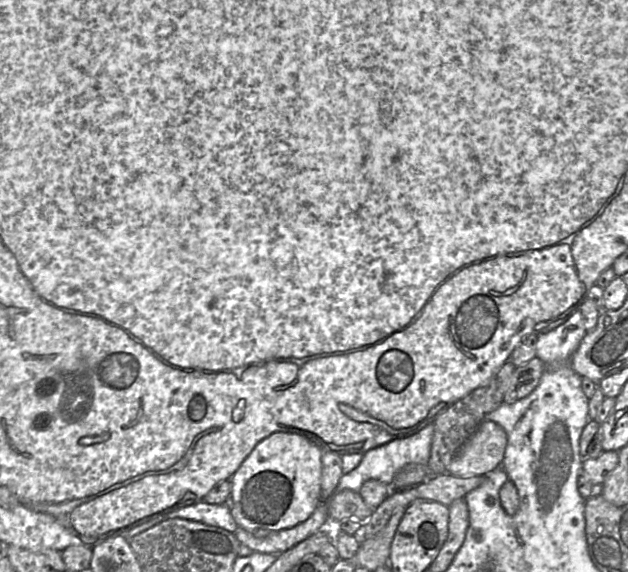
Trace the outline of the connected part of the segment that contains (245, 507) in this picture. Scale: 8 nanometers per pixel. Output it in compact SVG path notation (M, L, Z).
M274 432L260 441L230 479L233 507L229 510L237 526L247 531L280 531L307 520L321 503L323 451L291 432Z

